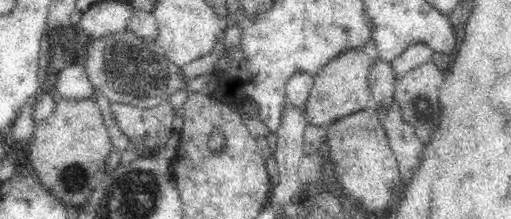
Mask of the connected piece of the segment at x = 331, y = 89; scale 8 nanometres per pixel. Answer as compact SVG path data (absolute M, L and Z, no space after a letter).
M364 49L348 50L330 60L314 77L312 90L306 100L305 115L309 125L326 127L340 118L370 107L371 90L368 74L374 66L374 60L364 52Z

